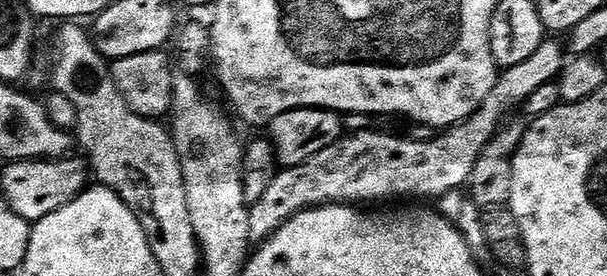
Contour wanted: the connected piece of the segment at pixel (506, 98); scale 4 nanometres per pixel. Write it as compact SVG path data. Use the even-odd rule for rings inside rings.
M545 41L523 64L506 66L500 71L489 99L465 122L446 129L430 142L412 142L377 130L346 133L335 144L323 148L298 166L278 169L275 180L261 199L249 207L249 241L266 242L287 220L301 210L329 204L385 204L388 198L441 198L468 183L475 168L475 160L493 137L500 110L520 108L531 92L554 81L567 65L566 55L553 43ZM497 122L497 123L496 123ZM494 125L494 126L493 126Z

